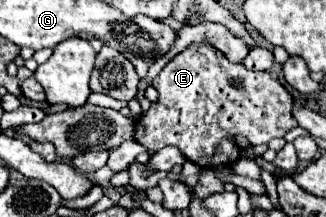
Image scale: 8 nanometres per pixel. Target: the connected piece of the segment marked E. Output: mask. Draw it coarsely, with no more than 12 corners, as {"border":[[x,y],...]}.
{"border":[[186,46],[136,122],[152,154],[232,166],[298,126],[270,72]]}

